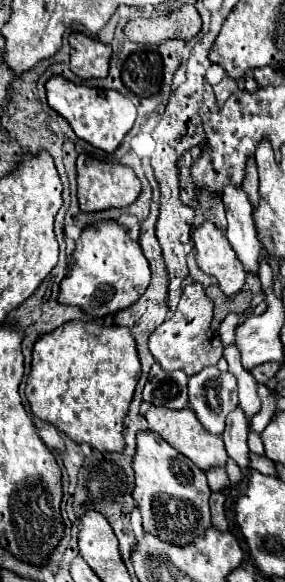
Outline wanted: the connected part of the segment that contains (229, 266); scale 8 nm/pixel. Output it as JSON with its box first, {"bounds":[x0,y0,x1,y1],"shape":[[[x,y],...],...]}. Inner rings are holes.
{"bounds":[192,222,246,296],"shape":[[[204,222],[194,230],[192,240],[200,270],[210,274],[226,296],[238,292],[244,286],[246,272],[224,232],[212,222]]]}

